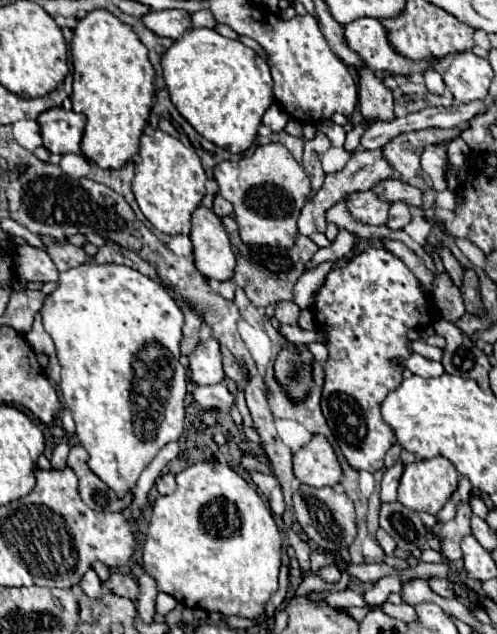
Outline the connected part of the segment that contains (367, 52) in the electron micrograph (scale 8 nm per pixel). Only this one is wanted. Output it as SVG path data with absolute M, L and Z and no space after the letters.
M356 18L344 26L344 40L370 68L390 70L394 74L410 76L412 72L424 72L434 66L434 60L412 62L392 50L386 40L386 30L376 18Z

